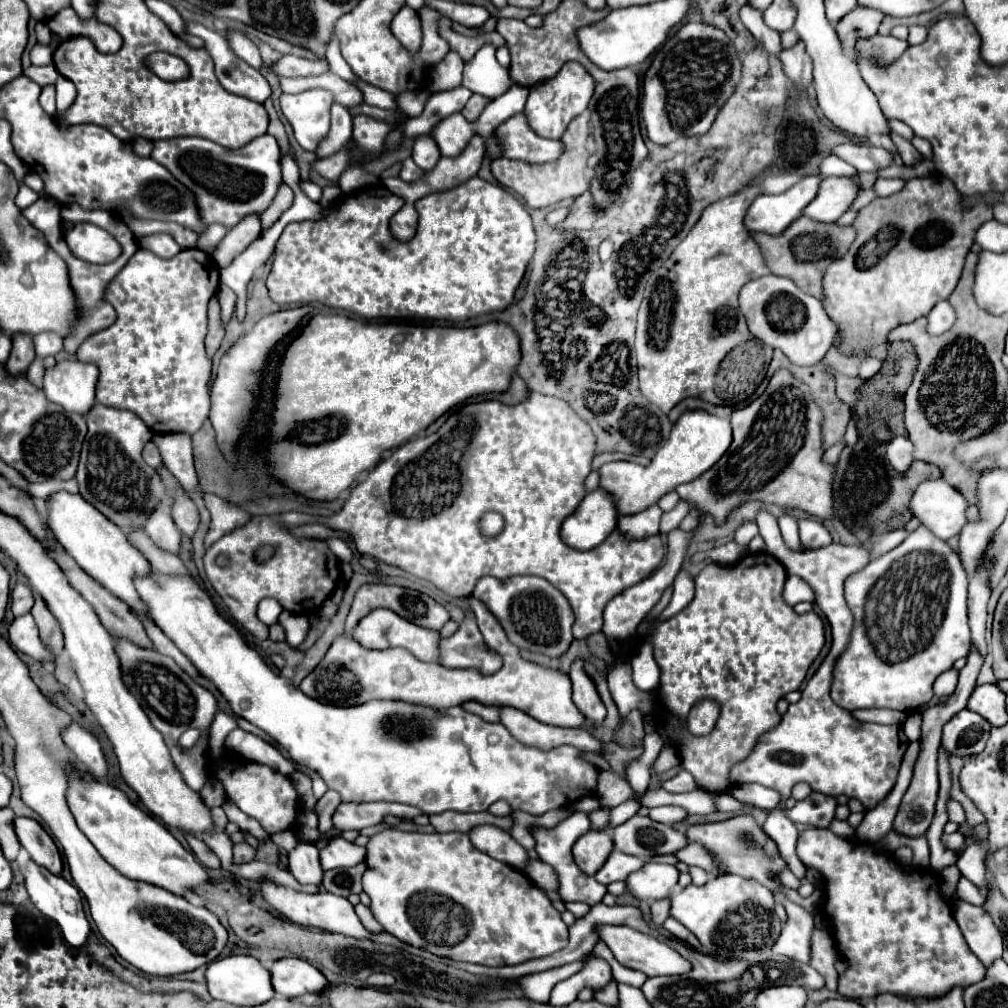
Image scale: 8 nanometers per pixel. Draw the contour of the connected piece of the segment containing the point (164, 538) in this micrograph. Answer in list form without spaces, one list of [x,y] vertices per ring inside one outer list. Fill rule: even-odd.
[[[157,504],[153,508],[153,514],[149,514],[149,520],[145,522],[145,532],[151,536],[151,540],[169,550],[169,552],[177,552],[179,550],[179,544],[181,544],[181,532],[177,530],[171,514],[161,506]]]

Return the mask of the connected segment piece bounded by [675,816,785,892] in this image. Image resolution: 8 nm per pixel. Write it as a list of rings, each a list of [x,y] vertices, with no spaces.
[[[737,816],[737,818],[725,820],[725,822],[715,822],[715,824],[705,824],[705,826],[689,826],[689,828],[675,824],[675,828],[683,830],[687,834],[689,842],[701,842],[707,850],[711,850],[723,862],[727,872],[757,880],[773,892],[775,892],[775,886],[779,886],[779,882],[775,882],[775,874],[785,868],[785,862],[779,856],[775,842],[755,824],[755,820],[751,816]]]

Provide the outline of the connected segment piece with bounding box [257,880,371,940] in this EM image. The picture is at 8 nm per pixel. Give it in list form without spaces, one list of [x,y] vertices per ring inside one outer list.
[[[257,880],[257,890],[263,896],[263,900],[271,908],[275,908],[279,912],[279,916],[283,916],[289,922],[321,928],[325,932],[335,932],[335,934],[343,934],[343,936],[351,936],[351,938],[359,938],[359,940],[371,940],[371,932],[361,924],[359,916],[355,914],[355,908],[343,896],[329,894],[327,890],[319,890],[315,894],[299,892],[299,890],[275,884],[273,880]]]

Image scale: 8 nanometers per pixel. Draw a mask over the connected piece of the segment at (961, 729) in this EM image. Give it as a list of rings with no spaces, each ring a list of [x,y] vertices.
[[[961,710],[943,726],[941,748],[949,756],[969,758],[985,748],[989,730],[989,722],[985,722],[979,714],[971,710]]]

